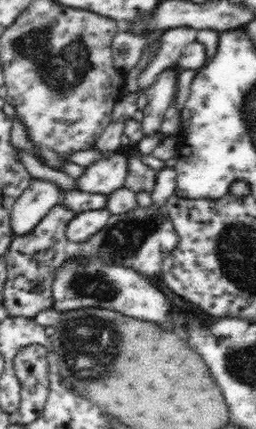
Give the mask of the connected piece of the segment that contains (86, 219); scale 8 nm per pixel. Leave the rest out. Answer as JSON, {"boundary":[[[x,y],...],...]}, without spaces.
{"boundary":[[[107,208],[76,213],[66,226],[66,238],[72,242],[88,241],[102,232],[110,216],[111,212]]]}

